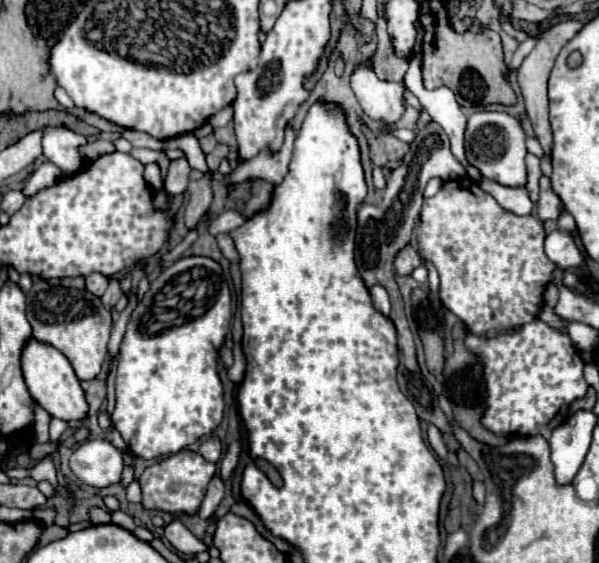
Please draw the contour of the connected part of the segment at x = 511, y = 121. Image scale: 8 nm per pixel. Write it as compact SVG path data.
M480 111L468 119L466 127L466 157L480 169L486 179L506 187L526 185L526 135L516 117L508 113Z

